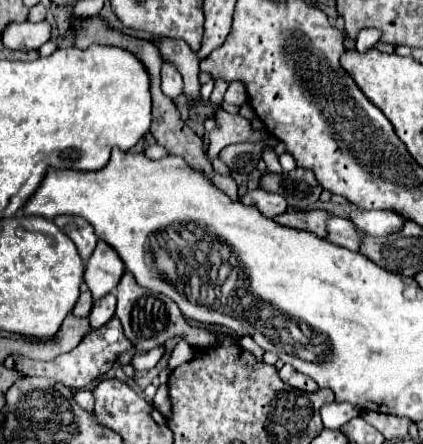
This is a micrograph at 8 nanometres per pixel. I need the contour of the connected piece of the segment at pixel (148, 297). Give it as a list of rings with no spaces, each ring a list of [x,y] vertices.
[[[125,272],[125,276],[121,278],[121,282],[115,290],[115,296],[117,296],[115,316],[121,320],[125,336],[127,336],[127,340],[131,340],[131,344],[135,346],[137,352],[149,352],[151,348],[163,346],[169,338],[175,338],[175,336],[185,338],[191,346],[201,348],[201,350],[207,350],[207,348],[213,348],[213,346],[221,344],[221,338],[219,338],[217,332],[213,332],[211,328],[193,328],[193,326],[189,326],[187,320],[183,318],[181,310],[177,308],[177,304],[171,298],[167,298],[165,294],[141,288],[135,282],[131,272]]]

